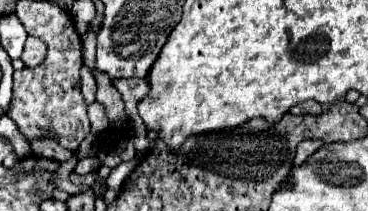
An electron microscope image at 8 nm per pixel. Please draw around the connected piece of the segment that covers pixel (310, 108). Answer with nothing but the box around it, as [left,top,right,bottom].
[290,101,322,115]

